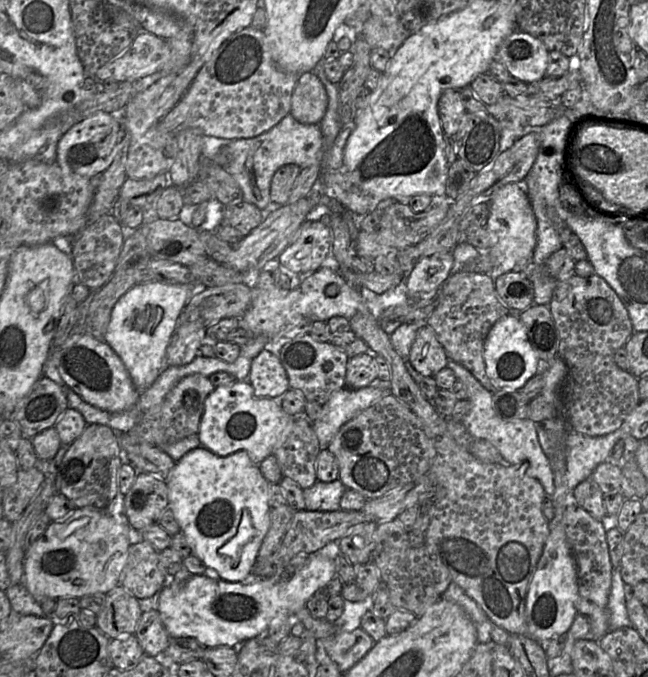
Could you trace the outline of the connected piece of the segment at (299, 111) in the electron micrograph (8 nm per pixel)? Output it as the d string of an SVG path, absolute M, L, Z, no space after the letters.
M312 71L301 73L292 93L290 114L302 124L319 125L327 106L327 92L320 79Z

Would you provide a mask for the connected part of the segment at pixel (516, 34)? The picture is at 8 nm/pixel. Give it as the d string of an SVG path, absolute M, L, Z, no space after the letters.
M515 30L499 46L497 58L512 77L528 84L545 77L548 54L549 51L538 38Z

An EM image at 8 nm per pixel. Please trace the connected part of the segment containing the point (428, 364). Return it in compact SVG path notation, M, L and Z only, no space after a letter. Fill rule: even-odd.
M428 324L418 328L408 359L422 376L434 377L447 366L448 357L445 349Z

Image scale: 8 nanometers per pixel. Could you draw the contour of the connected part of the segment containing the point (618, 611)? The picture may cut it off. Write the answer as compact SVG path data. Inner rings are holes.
M620 567L613 570L607 610L608 631L632 626L626 606L626 584L622 579Z

